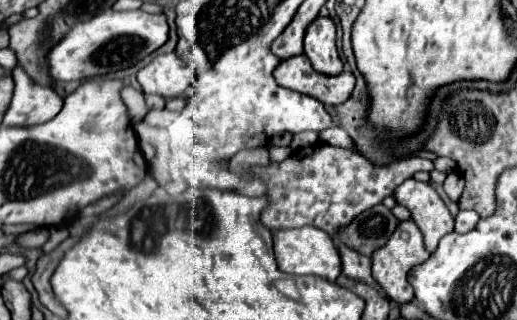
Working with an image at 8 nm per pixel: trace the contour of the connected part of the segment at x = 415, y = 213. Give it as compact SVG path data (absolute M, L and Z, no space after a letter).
M409 178L395 190L395 200L411 210L411 220L423 232L425 248L435 252L439 240L455 226L455 218L439 194L429 184Z

